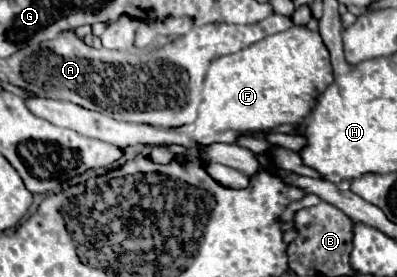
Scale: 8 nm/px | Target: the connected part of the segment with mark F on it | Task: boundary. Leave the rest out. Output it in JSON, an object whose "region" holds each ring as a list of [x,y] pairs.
{"region":[[[290,27],[238,53],[214,59],[204,77],[196,121],[176,131],[204,145],[208,137],[226,129],[268,131],[284,123],[300,123],[306,117],[306,97],[316,101],[316,93],[324,93],[330,81],[334,81],[330,79],[330,55],[320,35],[306,27]]]}

